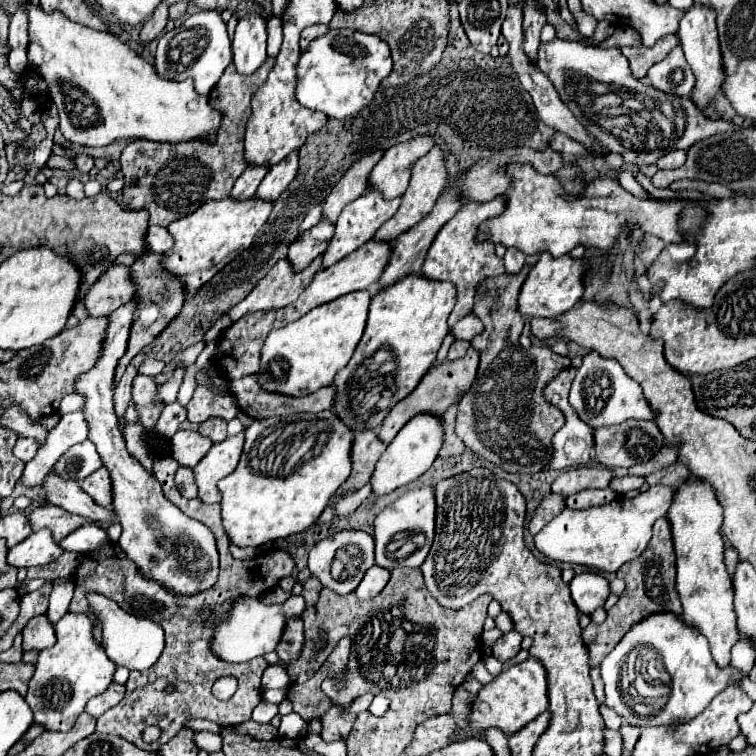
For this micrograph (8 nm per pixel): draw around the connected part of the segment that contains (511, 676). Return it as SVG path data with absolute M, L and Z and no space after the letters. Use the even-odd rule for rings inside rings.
M530 657L520 665L512 665L504 669L494 681L484 685L478 693L478 699L472 701L468 729L458 729L454 733L454 741L464 741L474 735L482 735L490 727L502 729L506 735L514 735L532 719L548 709L548 687L546 687L546 671L538 659Z

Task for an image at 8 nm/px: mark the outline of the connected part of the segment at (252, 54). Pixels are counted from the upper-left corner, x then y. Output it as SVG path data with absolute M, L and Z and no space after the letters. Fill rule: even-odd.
M248 13L246 19L240 19L234 31L232 39L232 53L234 53L234 65L238 73L242 75L252 75L266 59L266 19L258 13Z

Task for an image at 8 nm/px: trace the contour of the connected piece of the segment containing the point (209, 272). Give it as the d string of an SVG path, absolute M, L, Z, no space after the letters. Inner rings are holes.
M232 197L206 201L198 211L168 225L168 231L174 237L174 247L162 257L162 269L178 277L188 295L196 295L196 291L208 283L230 259L234 259L236 253L242 253L252 245L272 207L272 203L254 197L248 201L234 201Z

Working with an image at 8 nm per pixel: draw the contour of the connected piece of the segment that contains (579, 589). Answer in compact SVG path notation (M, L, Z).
M580 573L572 579L570 591L578 611L590 615L598 607L604 607L610 595L610 583L598 573Z

